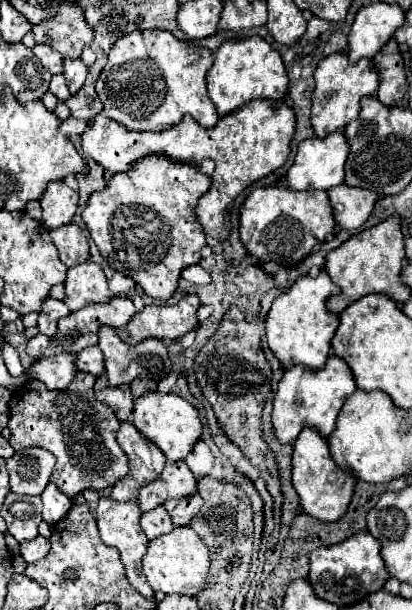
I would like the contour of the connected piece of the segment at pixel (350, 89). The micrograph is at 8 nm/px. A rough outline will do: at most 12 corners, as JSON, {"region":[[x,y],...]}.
{"region":[[328,55],[314,71],[312,129],[342,131],[378,89],[370,59]]}

